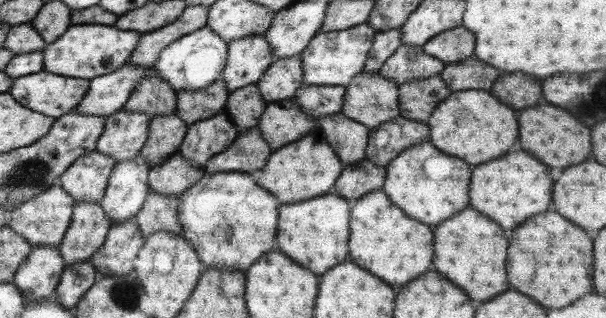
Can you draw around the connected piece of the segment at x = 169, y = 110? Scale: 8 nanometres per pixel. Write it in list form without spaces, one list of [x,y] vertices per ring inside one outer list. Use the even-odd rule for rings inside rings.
[[[155,68],[144,70],[144,76],[136,83],[123,111],[143,113],[149,118],[171,115],[176,110],[176,90],[162,80]]]

